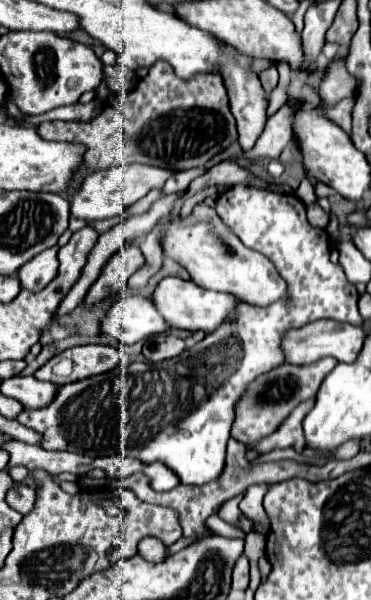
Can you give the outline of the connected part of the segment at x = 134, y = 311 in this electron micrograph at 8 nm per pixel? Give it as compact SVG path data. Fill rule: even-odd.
M121 296L101 322L101 330L123 344L135 344L153 334L163 334L171 330L171 326L161 318L153 300L143 296Z

